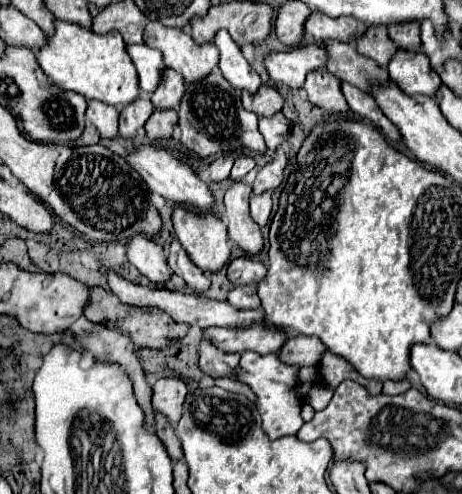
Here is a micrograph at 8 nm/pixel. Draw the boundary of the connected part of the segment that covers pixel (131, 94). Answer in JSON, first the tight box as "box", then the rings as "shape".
{"box":[36,20,140,108],"shape":[[[56,20],[56,34],[48,38],[48,44],[40,48],[36,58],[54,86],[82,94],[86,100],[100,100],[114,108],[124,108],[140,98],[138,72],[134,72],[120,32],[98,36],[92,30]]]}

